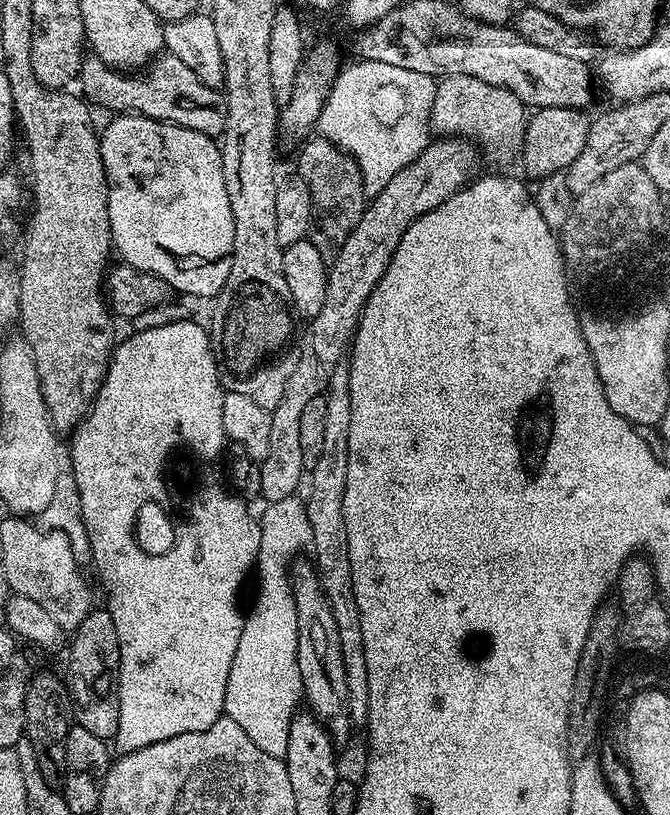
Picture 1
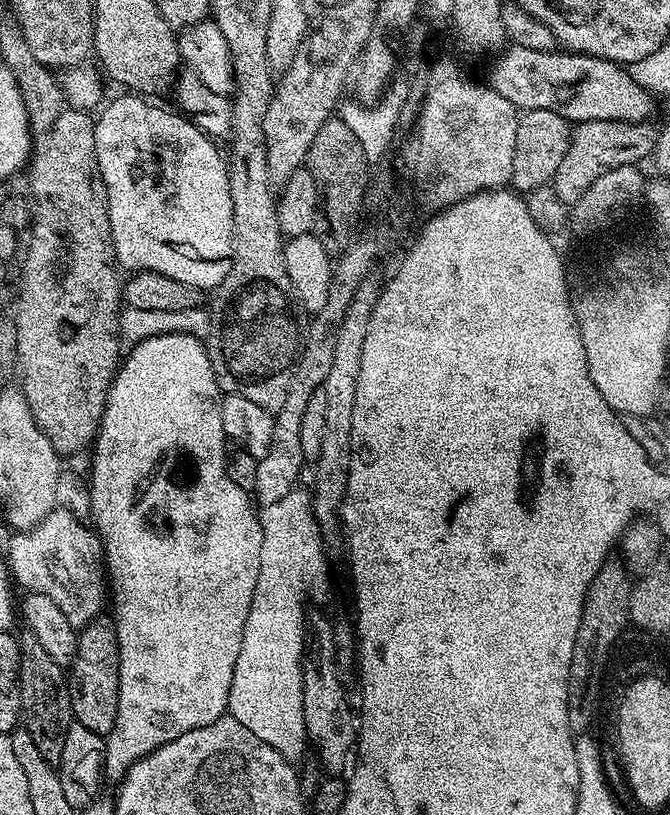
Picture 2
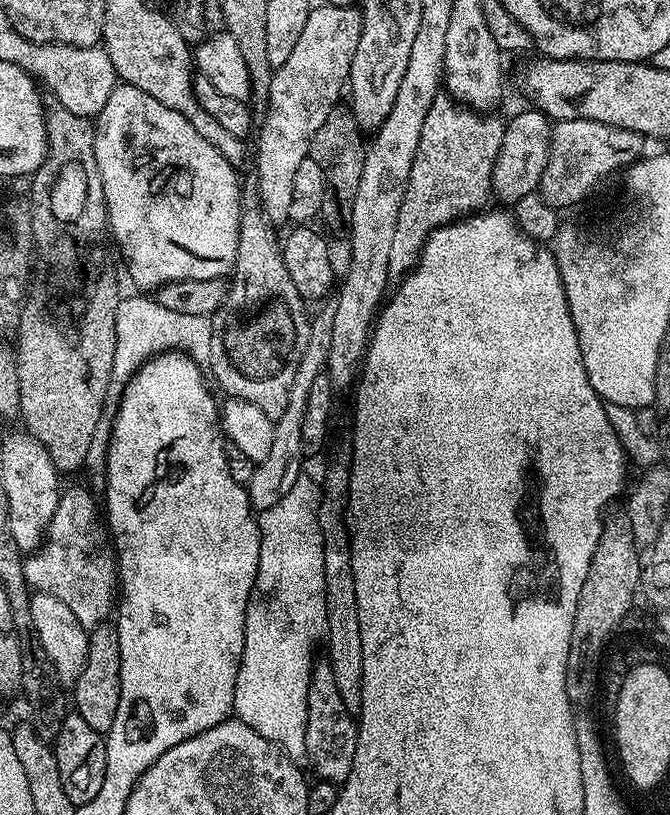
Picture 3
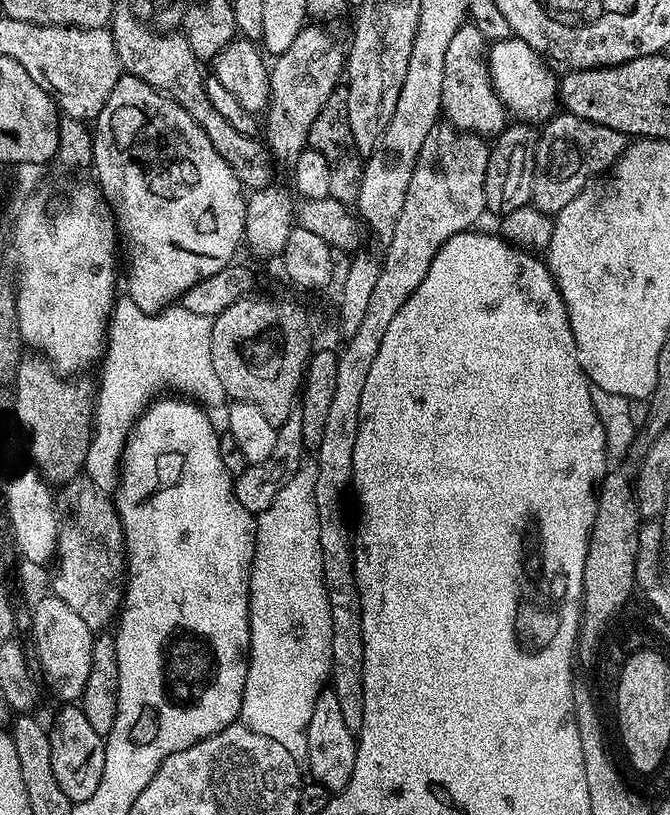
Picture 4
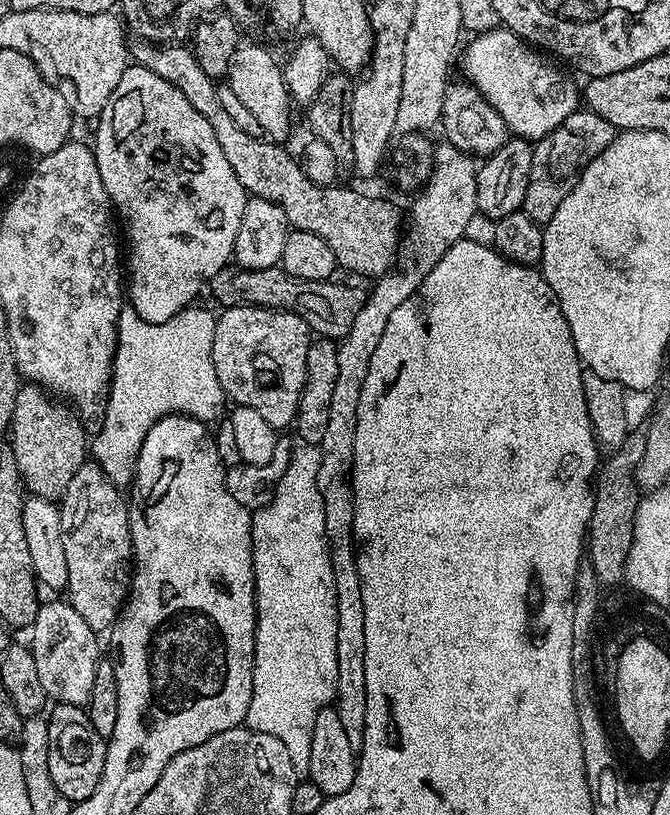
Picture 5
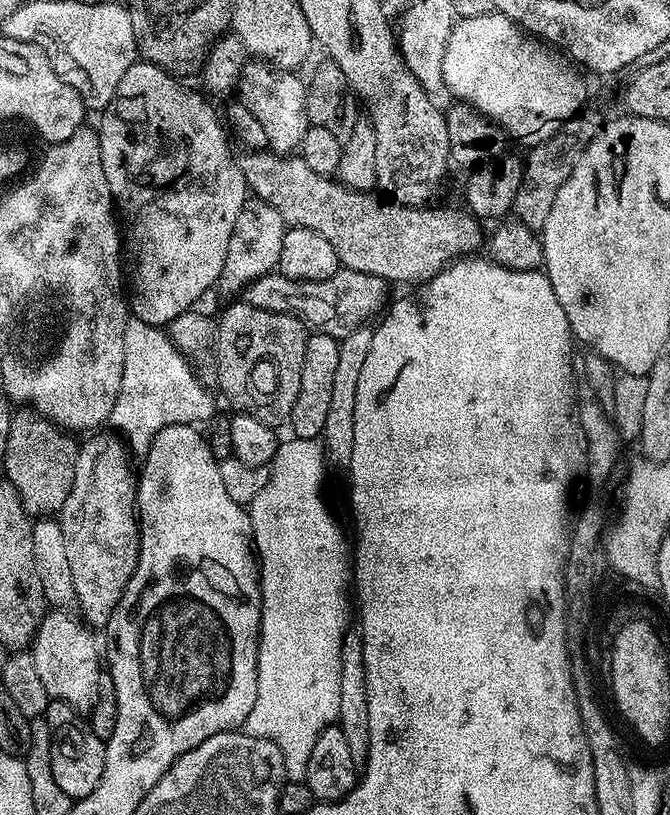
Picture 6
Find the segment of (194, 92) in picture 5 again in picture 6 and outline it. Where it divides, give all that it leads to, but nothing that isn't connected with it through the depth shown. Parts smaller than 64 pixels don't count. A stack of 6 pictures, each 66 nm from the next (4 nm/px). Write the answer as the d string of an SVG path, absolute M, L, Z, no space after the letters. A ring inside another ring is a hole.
M248 150L243 154L245 156L241 155L238 163L249 193L255 199L274 206L274 210L282 214L288 228L305 228L314 230L314 234L322 234L322 238L334 246L334 254L338 254L341 265L350 270L381 276L385 282L397 280L400 284L419 286L434 279L457 258L471 257L472 248L485 243L486 232L480 229L483 228L481 221L467 211L442 212L434 206L397 204L395 200L380 194L356 192L353 188L345 188L335 179L314 174L314 170L310 170L304 159L296 154L277 156L271 150Z

